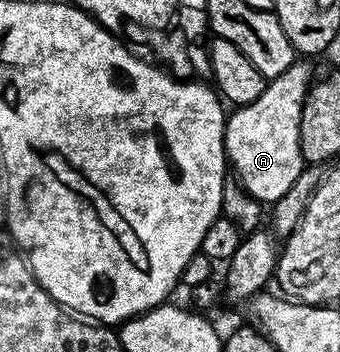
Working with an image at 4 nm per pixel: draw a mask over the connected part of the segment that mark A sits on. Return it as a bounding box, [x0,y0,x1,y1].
[223,61,313,205]

